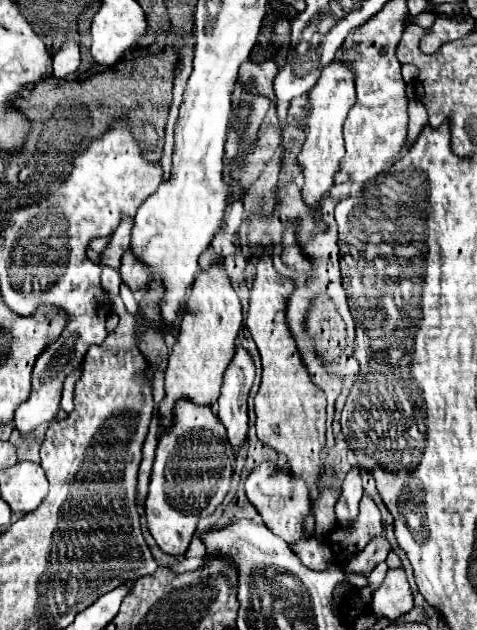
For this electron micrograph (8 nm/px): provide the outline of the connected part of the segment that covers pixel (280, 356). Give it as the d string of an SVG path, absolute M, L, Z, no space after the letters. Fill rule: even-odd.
M269 244L265 254L259 258L245 318L245 326L251 332L263 360L263 380L255 396L255 426L259 440L275 448L289 460L291 474L305 480L311 490L311 498L315 498L315 484L319 484L319 472L323 472L321 448L325 446L327 398L325 392L311 382L301 352L287 324L287 302L295 290L295 282L281 276L273 268L271 254L273 244Z

